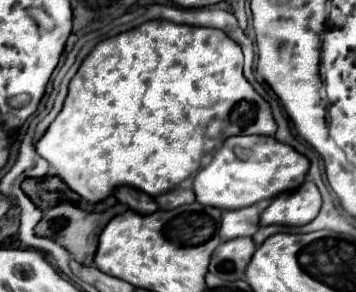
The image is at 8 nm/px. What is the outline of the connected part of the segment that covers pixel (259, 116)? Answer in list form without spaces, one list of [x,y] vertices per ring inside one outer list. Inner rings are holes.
[[[148,21],[142,23],[136,29],[124,31],[116,37],[104,39],[100,41],[92,53],[82,61],[78,73],[74,75],[74,79],[70,81],[70,91],[68,97],[64,101],[64,109],[60,111],[60,115],[52,121],[52,125],[48,127],[48,131],[44,133],[44,137],[36,143],[36,151],[40,153],[40,157],[44,157],[52,169],[56,171],[56,175],[80,197],[84,197],[86,201],[102,201],[104,197],[110,195],[110,191],[118,185],[132,185],[152,197],[166,193],[170,189],[174,189],[180,181],[184,181],[186,177],[190,177],[194,171],[200,169],[200,157],[214,149],[216,145],[222,145],[224,139],[232,137],[232,135],[274,135],[276,133],[276,123],[272,119],[272,111],[270,105],[254,91],[254,87],[248,83],[248,79],[242,75],[242,49],[240,45],[236,45],[226,33],[220,33],[218,29],[208,29],[208,27],[190,27],[190,25],[176,25],[176,23],[168,23],[168,21]]]

